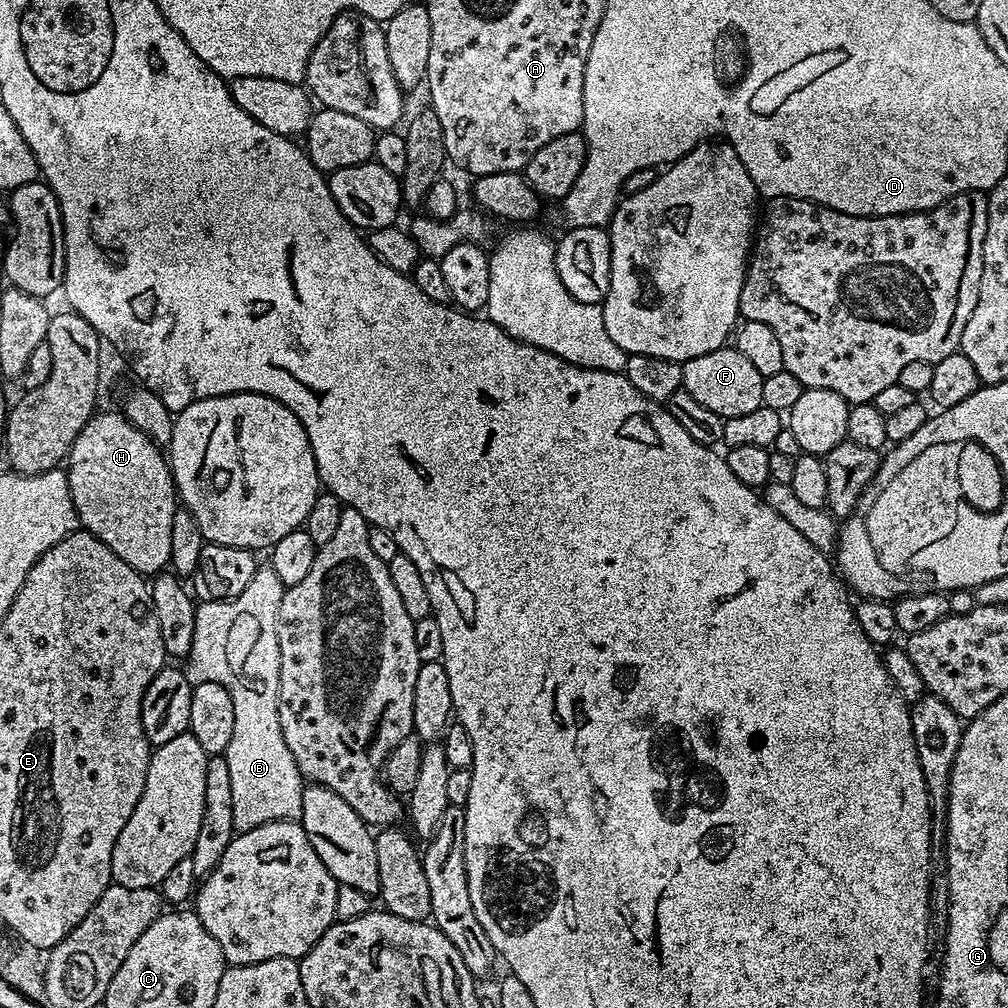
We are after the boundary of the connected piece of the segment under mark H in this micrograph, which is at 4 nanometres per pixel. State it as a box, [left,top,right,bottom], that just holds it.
[66,411,178,578]

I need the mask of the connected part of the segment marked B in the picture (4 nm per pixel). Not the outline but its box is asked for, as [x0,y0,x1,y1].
[186,566,306,833]

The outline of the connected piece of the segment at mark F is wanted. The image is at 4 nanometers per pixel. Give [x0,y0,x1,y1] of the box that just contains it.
[683,346,764,417]

